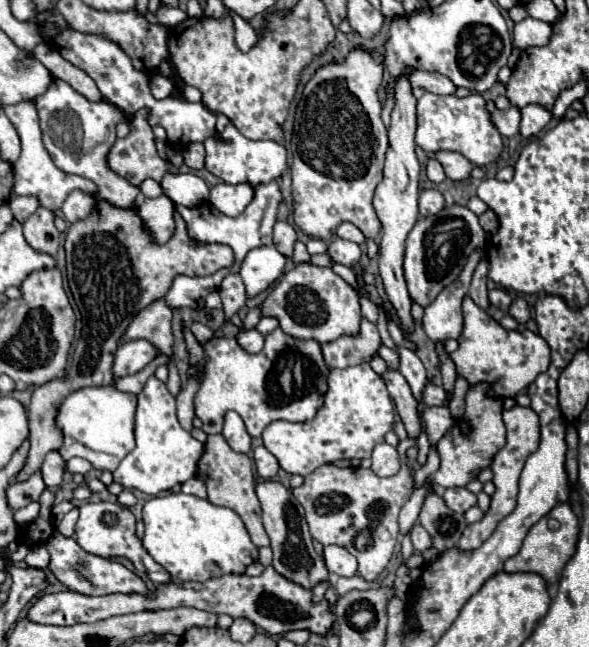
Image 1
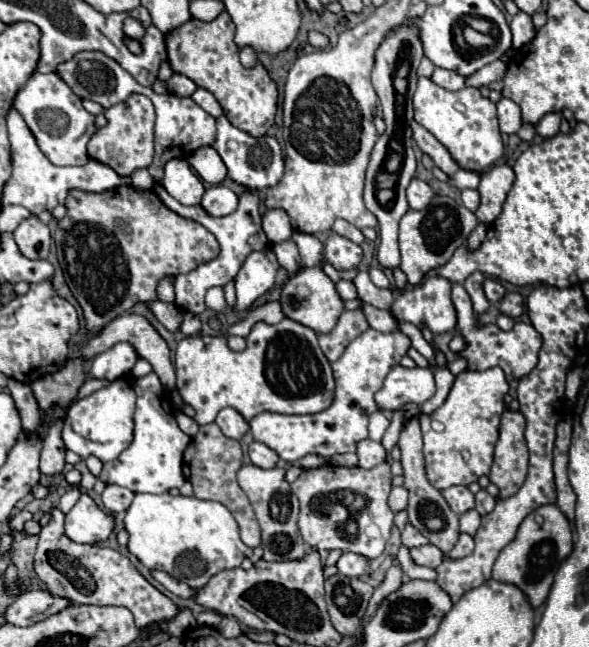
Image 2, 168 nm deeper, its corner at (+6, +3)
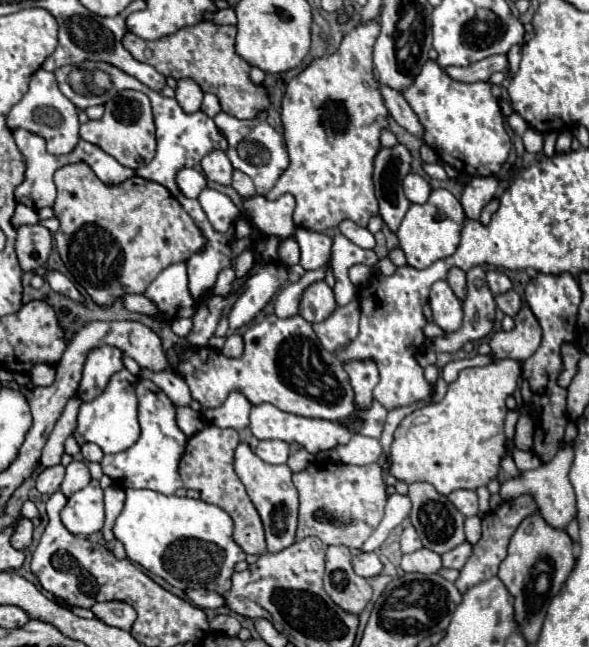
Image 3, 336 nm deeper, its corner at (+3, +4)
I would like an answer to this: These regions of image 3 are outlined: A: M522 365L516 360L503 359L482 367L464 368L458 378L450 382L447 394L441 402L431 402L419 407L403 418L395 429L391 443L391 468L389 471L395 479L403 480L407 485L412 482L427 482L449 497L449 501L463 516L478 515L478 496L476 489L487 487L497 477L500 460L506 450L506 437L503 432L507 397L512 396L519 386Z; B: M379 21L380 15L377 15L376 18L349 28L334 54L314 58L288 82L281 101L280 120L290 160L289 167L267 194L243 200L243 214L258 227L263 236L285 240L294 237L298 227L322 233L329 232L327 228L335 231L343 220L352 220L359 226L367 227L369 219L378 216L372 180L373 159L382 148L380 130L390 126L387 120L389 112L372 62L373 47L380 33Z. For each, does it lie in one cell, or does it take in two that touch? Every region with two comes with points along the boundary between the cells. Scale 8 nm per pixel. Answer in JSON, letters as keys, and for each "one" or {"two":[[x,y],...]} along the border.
{"A":{"two":[[475,490],[467,488],[455,489],[447,495]]},"B":{"two":[[263,196],[273,200],[283,193],[289,193],[295,201],[292,220],[298,226]]}}

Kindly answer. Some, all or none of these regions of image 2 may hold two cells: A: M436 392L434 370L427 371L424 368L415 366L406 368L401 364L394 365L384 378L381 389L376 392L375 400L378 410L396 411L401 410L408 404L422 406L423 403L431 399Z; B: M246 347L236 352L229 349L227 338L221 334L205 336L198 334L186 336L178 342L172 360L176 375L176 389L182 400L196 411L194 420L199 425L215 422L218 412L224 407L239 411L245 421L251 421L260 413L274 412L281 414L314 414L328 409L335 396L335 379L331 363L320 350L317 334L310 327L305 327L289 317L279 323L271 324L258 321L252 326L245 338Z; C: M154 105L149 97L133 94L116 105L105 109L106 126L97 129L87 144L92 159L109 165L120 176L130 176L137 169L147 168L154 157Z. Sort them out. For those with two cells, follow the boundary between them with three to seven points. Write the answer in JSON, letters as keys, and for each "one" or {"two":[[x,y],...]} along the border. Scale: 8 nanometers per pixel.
{"A":"one","B":"one","C":"one"}

